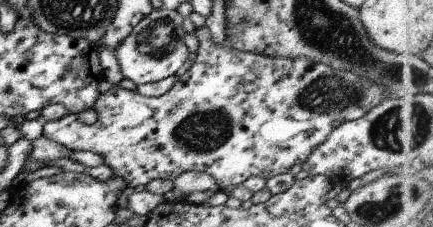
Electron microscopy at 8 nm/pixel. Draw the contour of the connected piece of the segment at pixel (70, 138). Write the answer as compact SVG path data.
M203 27L198 30L192 30L198 41L198 48L195 53L194 63L178 79L173 82L170 90L158 97L144 97L137 94L135 90L126 90L117 85L111 86L110 89L101 93L88 109L92 109L96 113L96 120L92 124L83 124L78 118L78 114L66 114L60 119L47 121L42 126L41 136L48 141L52 140L55 144L61 145L70 151L82 150L98 154L103 159L103 164L112 171L114 178L122 178L122 181L128 187L136 187L136 185L146 185L152 179L171 179L178 177L181 173L189 171L204 172L214 178L217 183L218 190L230 189L240 185L250 176L258 176L263 180L267 180L272 176L283 174L288 169L298 163L302 163L310 152L326 141L327 135L345 121L355 120L363 116L367 109L373 108L378 102L389 97L385 93L385 89L367 79L360 79L354 73L346 70L335 70L324 64L315 64L313 61L307 60L305 57L297 57L289 60L288 58L270 58L262 57L259 53L239 52L234 48L228 47L227 44L222 46L216 45L208 30Z

